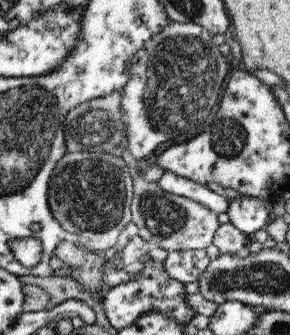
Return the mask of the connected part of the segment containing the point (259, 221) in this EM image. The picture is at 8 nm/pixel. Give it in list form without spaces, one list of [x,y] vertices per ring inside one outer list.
[[[242,195],[237,198],[229,198],[227,214],[229,222],[248,236],[265,226],[270,213],[261,197]]]

